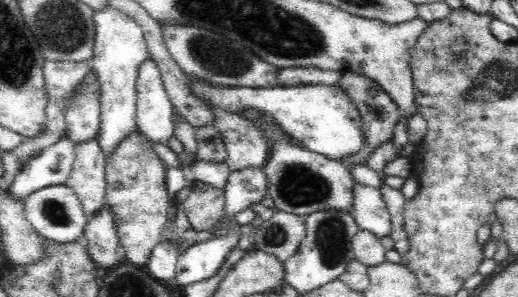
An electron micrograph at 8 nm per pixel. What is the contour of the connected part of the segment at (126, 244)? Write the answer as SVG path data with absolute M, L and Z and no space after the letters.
M138 129L128 134L108 156L105 167L104 202L114 215L123 261L144 268L152 248L158 244L167 224L169 194L166 188L167 165L159 158L151 141Z

